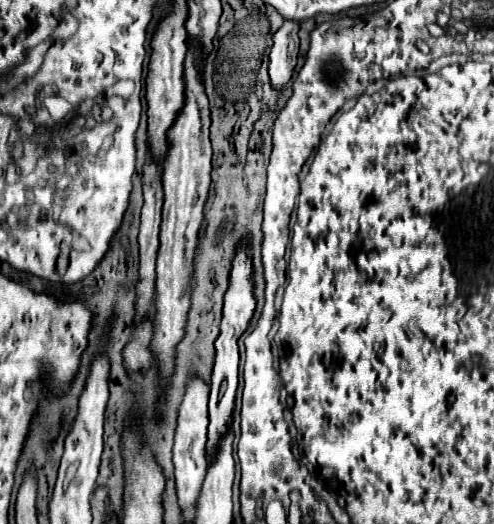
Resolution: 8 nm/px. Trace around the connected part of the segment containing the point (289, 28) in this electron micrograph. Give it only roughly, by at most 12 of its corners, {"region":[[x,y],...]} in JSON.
{"region":[[299,25],[273,35],[269,81],[283,91],[299,53]]}

